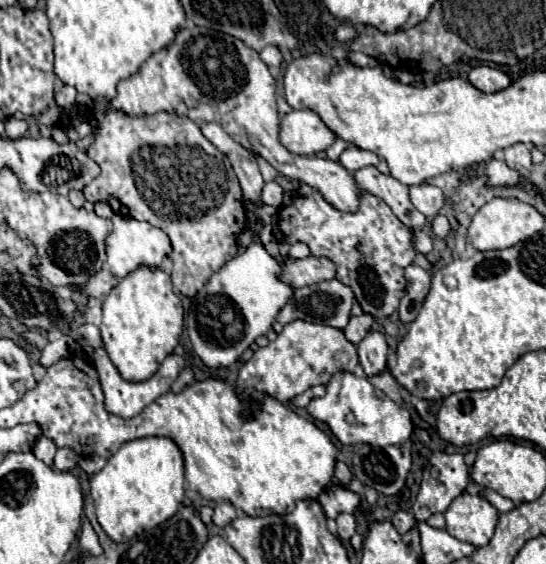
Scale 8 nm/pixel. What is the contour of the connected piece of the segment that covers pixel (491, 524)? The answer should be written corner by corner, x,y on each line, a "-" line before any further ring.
469,492
459,494
447,508
445,530
473,546
487,546
493,538
499,512
481,496
471,496

